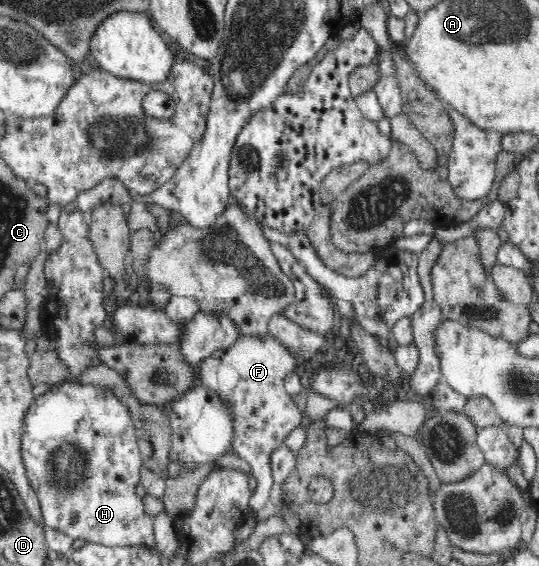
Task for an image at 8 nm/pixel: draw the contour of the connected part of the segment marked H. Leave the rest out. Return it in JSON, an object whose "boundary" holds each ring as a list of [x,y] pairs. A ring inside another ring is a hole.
{"boundary":[[[63,381],[51,386],[48,392],[35,398],[24,418],[24,430],[21,440],[22,460],[26,474],[41,508],[41,520],[45,527],[56,528],[64,532],[72,540],[82,539],[88,543],[98,543],[104,546],[138,546],[151,547],[155,545],[153,518],[146,514],[142,498],[136,493],[136,484],[140,480],[142,466],[141,452],[135,437],[137,420],[128,407],[114,397],[109,391],[80,382]],[[62,448],[74,448],[82,454],[82,474],[72,484],[70,480],[60,480],[56,460]]]}

